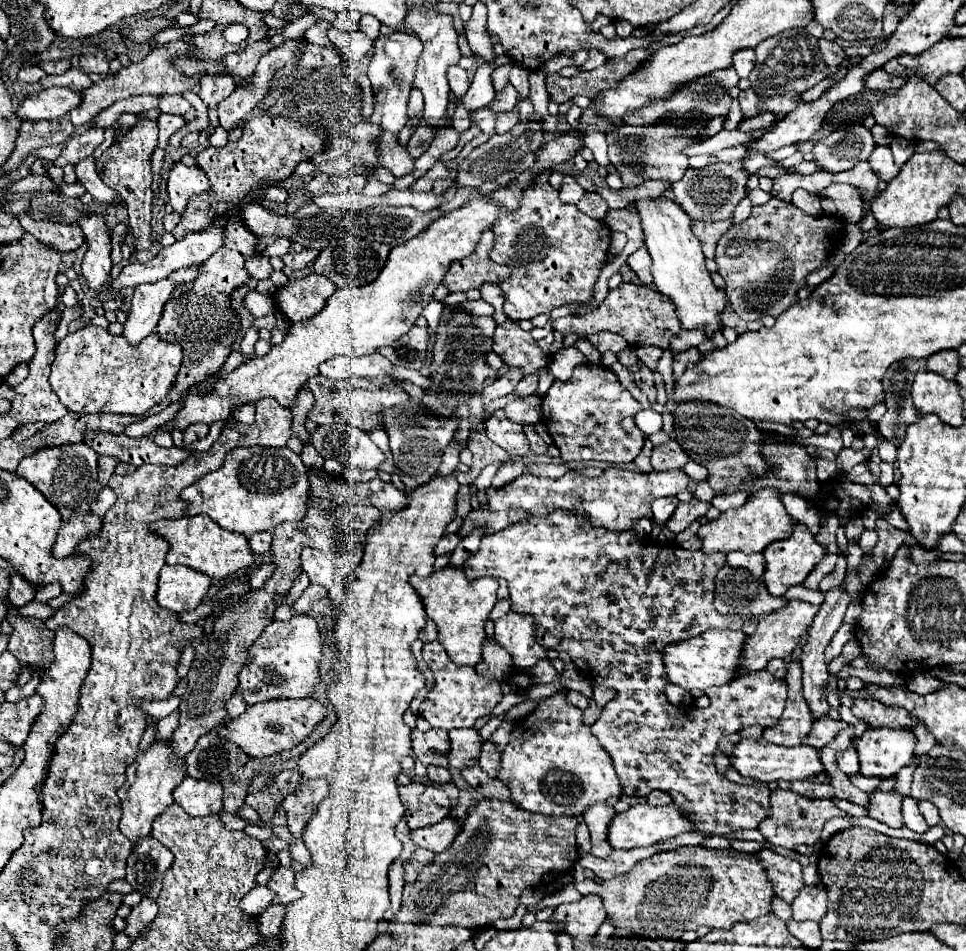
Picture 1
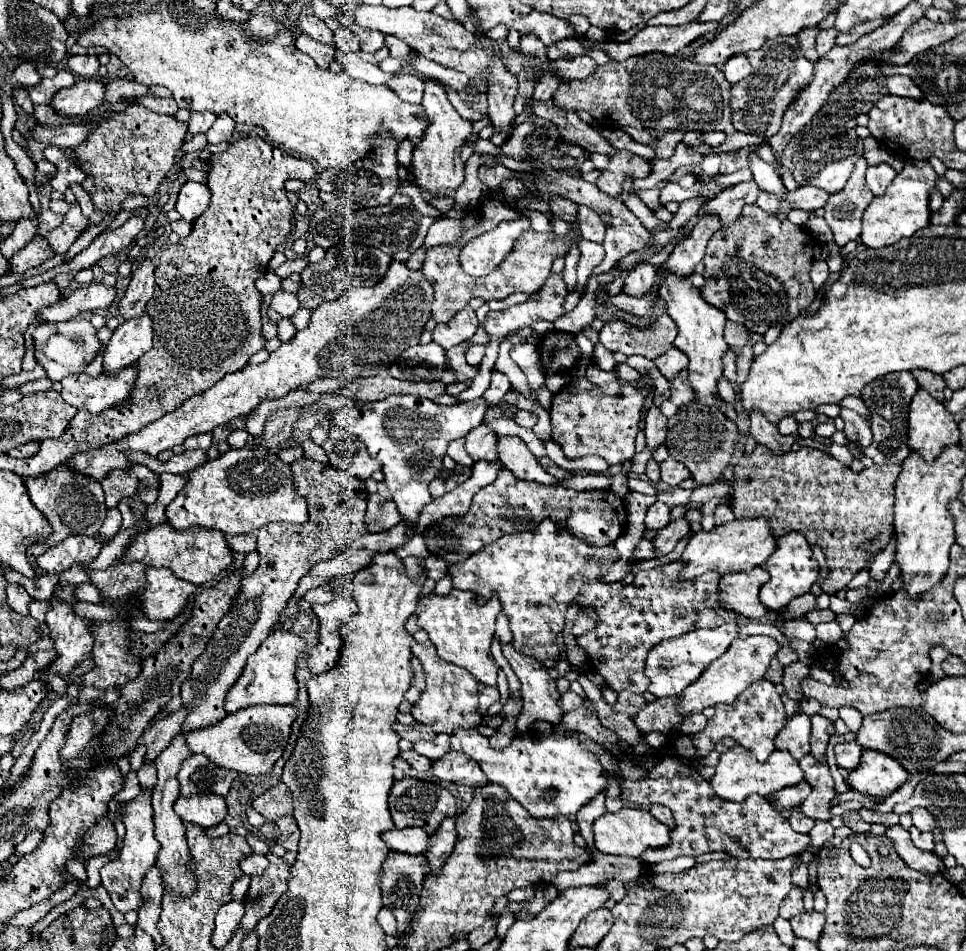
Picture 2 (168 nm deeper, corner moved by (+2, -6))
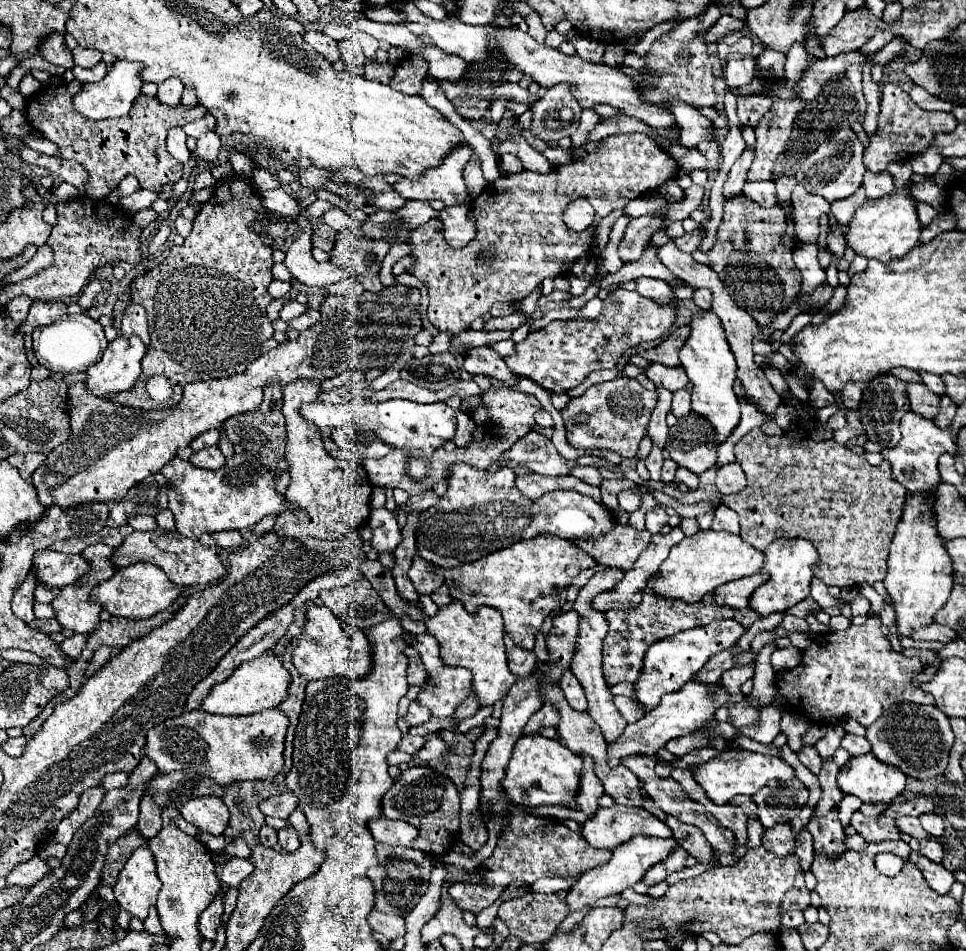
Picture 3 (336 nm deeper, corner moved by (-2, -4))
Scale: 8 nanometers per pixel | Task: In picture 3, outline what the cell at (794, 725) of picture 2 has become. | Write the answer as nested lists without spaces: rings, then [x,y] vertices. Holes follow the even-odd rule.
[[[804,745],[800,751],[798,751],[798,759],[814,773],[814,775],[818,775],[818,771],[820,771],[820,755],[818,755],[818,751],[812,747],[812,745]]]

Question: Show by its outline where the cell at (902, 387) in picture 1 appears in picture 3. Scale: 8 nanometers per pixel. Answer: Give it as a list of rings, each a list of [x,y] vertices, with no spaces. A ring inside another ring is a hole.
[[[884,375],[884,377],[876,377],[868,383],[868,387],[862,393],[862,401],[860,401],[860,419],[866,427],[866,435],[872,443],[878,443],[880,447],[892,449],[898,445],[900,441],[900,419],[904,417],[904,413],[910,411],[908,407],[908,393],[906,393],[906,381],[902,381],[896,375]]]

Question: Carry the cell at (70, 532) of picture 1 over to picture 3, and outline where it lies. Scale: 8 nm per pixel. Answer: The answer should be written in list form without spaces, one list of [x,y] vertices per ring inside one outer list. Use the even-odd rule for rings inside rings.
[[[42,549],[34,553],[34,565],[36,565],[36,579],[38,583],[44,583],[48,587],[64,587],[74,581],[78,581],[84,573],[90,571],[88,561],[78,555],[58,553],[50,549]]]

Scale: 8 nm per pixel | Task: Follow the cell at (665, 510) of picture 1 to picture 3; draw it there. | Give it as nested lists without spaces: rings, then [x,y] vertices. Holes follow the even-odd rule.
[[[658,505],[658,507],[654,507],[652,511],[646,513],[646,529],[650,533],[660,533],[660,529],[666,523],[668,523],[668,513],[666,513],[666,509],[662,505]]]

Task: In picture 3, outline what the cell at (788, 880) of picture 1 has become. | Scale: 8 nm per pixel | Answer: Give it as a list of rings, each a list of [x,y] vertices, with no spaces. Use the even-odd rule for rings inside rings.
[[[786,911],[782,915],[782,927],[800,927],[804,923],[802,911]]]

